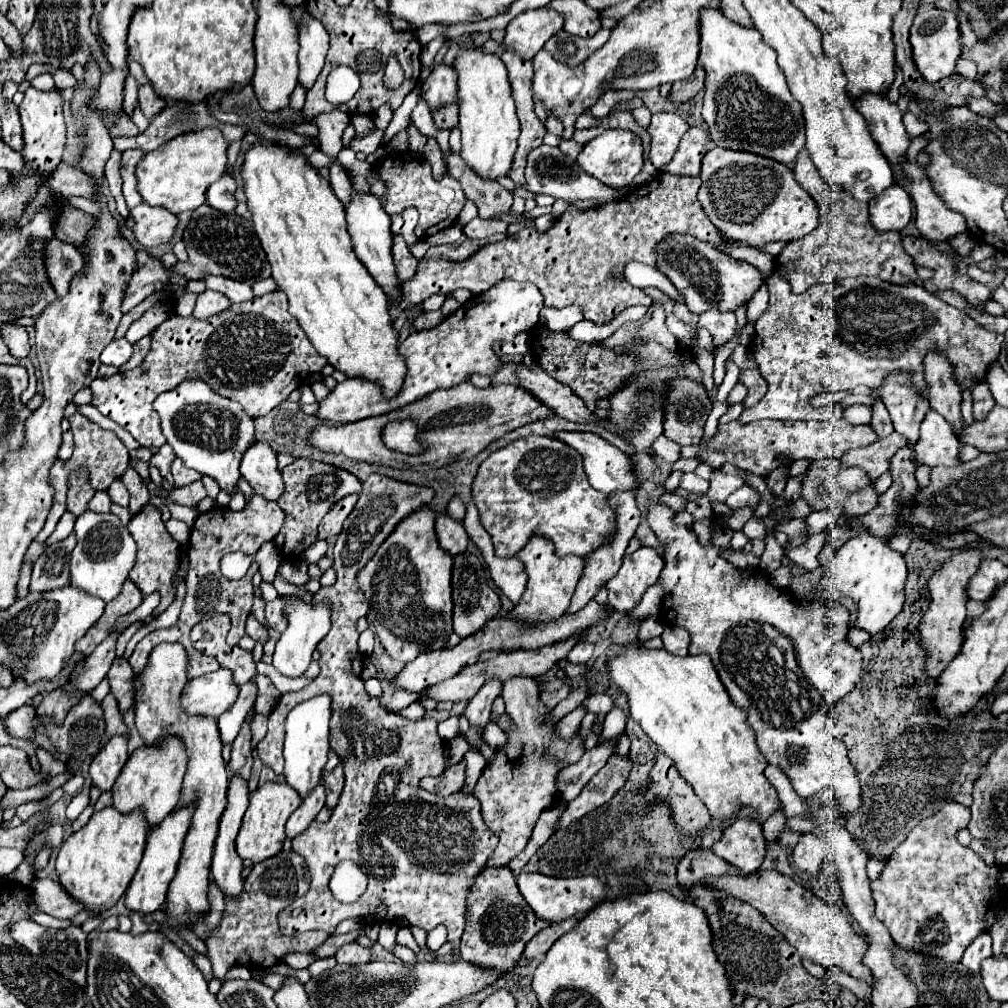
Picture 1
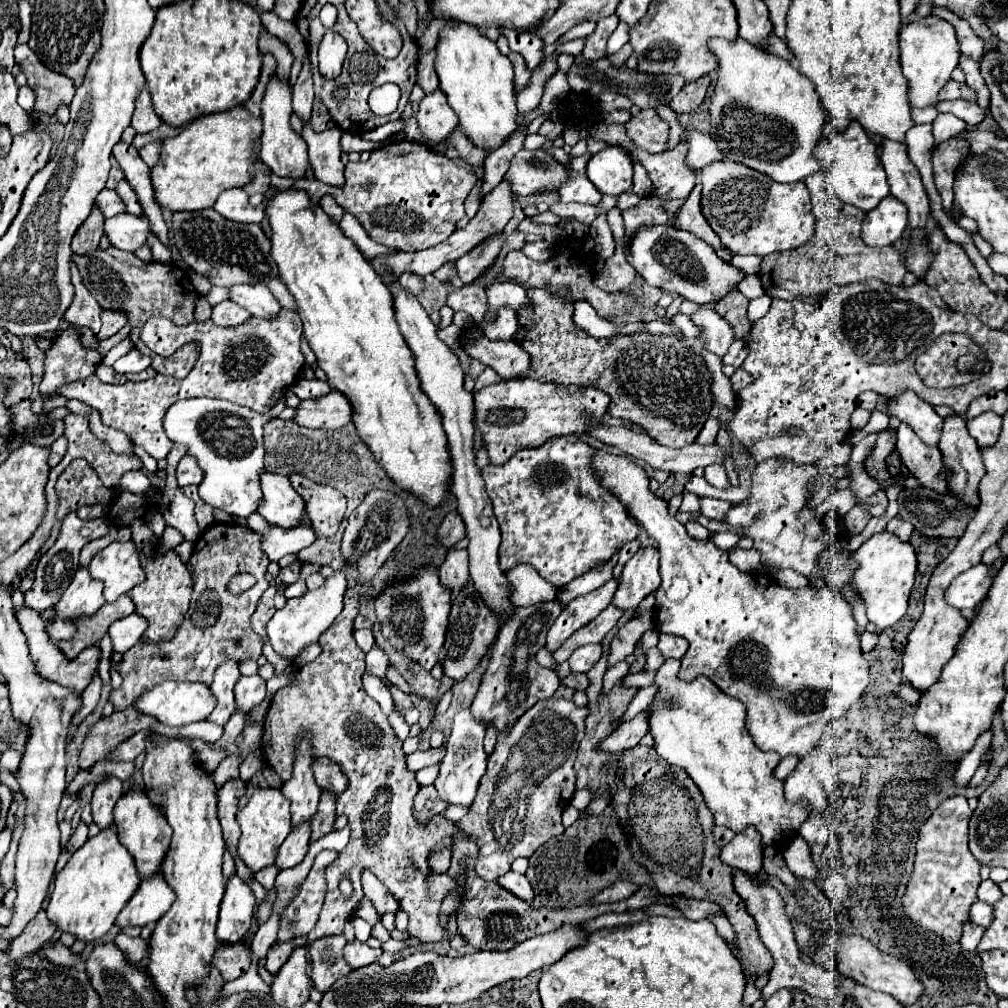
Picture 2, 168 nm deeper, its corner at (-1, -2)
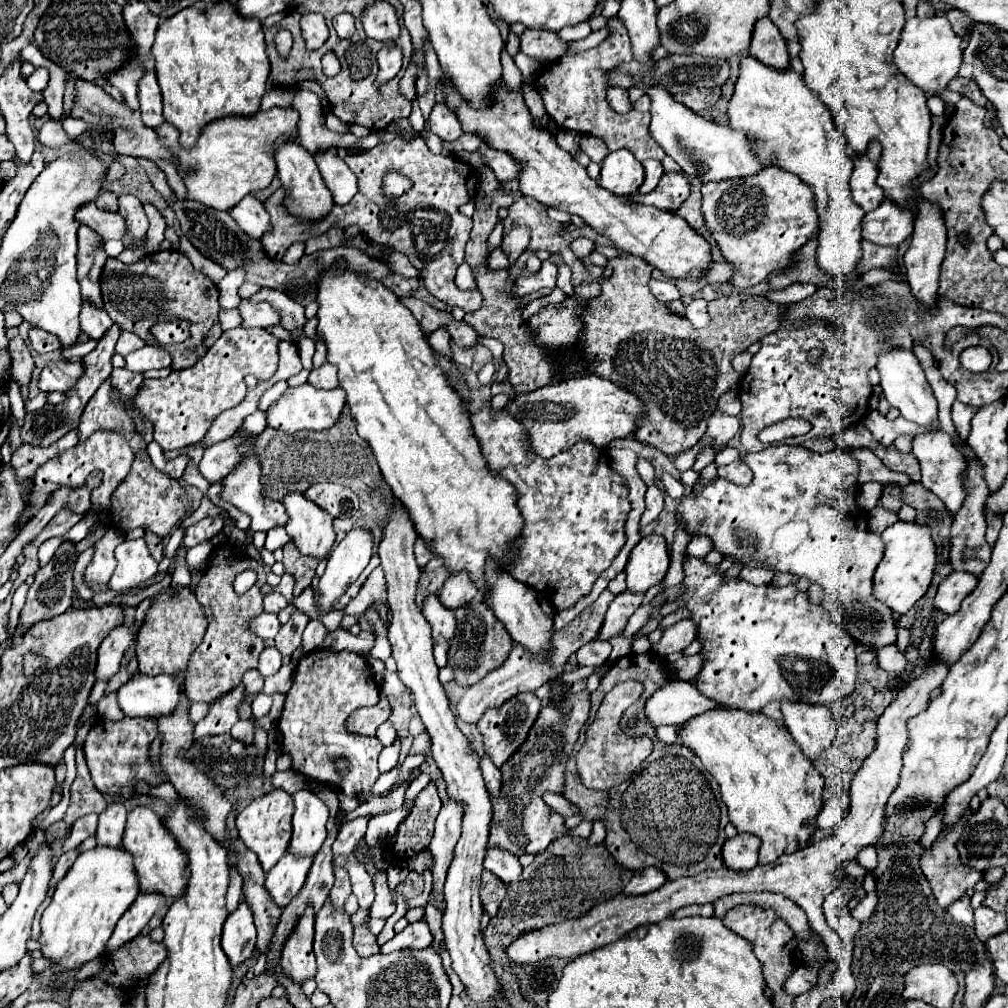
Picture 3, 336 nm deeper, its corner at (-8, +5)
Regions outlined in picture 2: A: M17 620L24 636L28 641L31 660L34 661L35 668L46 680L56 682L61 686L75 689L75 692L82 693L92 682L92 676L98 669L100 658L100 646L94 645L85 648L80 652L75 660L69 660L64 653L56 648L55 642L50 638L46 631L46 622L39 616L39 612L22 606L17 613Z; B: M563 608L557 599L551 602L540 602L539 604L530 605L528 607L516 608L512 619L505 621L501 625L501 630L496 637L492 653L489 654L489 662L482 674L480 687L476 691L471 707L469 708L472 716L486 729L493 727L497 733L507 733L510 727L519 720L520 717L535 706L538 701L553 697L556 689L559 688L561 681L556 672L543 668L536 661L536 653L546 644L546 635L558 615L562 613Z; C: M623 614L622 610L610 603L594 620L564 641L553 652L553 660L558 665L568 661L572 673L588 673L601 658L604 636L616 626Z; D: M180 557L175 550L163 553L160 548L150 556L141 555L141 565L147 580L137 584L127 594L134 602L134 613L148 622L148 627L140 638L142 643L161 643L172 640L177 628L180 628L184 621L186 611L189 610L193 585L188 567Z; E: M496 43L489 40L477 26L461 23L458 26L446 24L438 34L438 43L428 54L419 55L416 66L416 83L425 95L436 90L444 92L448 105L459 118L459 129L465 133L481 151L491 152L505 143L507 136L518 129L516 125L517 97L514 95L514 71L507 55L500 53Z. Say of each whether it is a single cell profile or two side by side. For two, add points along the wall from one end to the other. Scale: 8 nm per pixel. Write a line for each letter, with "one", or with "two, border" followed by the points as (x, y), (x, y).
A: one
B: one
C: two, border (600, 644), (588, 643), (581, 645), (567, 658), (568, 660)
D: one
E: two, border (435, 49), (433, 68), (437, 76), (439, 89)

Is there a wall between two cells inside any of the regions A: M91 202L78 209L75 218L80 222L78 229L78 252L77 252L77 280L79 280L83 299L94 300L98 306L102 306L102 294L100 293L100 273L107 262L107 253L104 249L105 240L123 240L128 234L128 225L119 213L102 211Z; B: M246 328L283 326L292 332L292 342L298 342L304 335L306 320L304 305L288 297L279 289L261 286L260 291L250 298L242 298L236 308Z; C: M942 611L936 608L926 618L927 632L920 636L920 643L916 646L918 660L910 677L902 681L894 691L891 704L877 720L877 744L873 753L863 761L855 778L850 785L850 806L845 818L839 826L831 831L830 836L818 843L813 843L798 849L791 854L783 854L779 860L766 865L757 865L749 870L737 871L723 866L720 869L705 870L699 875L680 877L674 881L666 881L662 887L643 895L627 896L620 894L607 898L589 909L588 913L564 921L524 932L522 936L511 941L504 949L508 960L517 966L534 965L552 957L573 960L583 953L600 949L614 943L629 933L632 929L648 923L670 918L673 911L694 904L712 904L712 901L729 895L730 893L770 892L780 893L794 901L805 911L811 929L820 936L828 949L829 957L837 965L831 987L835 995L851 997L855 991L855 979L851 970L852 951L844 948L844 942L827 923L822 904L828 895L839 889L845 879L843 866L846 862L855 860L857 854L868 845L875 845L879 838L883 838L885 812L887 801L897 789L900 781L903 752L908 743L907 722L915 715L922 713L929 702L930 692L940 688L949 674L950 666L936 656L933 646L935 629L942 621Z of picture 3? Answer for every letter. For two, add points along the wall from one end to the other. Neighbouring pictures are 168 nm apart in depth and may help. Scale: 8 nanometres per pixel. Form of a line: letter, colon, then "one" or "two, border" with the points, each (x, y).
A: two, border (80, 224), (87, 224), (104, 240)
B: two, border (249, 298), (255, 302), (265, 299), (278, 313), (280, 324)
C: one

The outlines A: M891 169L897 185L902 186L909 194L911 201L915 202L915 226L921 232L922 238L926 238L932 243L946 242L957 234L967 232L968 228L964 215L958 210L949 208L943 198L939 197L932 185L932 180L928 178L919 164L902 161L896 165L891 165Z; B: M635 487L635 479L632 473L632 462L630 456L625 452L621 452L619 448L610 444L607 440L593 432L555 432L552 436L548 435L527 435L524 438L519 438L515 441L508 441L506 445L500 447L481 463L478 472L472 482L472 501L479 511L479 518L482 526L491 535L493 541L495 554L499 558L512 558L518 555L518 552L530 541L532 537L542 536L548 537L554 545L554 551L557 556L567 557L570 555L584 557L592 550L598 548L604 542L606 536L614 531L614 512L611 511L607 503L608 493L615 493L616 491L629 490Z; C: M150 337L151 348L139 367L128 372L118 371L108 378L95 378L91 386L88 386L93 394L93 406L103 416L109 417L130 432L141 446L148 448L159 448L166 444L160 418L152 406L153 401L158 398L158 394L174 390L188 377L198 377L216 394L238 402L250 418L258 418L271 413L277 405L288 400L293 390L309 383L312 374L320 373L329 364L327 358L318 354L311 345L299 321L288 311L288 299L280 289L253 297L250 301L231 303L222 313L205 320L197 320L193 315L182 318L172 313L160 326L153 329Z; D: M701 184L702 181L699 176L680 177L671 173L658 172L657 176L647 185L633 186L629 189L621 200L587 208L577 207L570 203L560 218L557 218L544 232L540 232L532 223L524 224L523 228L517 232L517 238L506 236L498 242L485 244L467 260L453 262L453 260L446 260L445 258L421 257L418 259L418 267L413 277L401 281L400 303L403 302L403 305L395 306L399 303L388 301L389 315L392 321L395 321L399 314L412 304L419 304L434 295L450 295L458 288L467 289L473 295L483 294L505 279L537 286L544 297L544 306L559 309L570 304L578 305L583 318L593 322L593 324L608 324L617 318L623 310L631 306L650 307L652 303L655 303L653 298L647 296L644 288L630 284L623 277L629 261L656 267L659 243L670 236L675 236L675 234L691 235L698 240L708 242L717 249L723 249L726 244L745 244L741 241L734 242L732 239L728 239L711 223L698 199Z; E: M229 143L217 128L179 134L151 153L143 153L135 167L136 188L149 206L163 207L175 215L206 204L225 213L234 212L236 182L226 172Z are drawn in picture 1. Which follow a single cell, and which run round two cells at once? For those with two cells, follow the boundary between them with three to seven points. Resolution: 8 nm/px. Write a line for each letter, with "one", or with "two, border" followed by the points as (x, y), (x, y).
A: one
B: two, border (551, 436), (564, 441), (580, 455), (588, 483), (607, 495)
C: one
D: one
E: two, border (226, 173), (219, 177), (205, 191), (206, 202)

